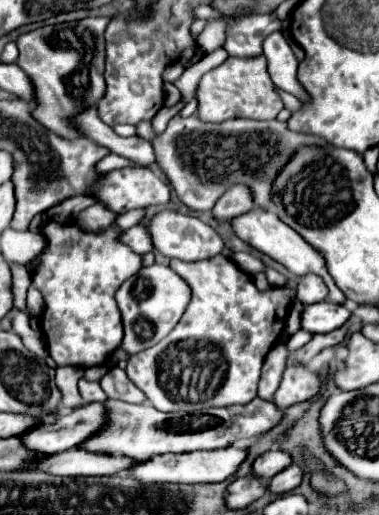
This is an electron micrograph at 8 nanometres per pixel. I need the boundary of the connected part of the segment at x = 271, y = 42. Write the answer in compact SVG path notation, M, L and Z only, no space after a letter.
M268 34L268 38L264 38L264 56L268 60L268 74L272 78L272 82L294 94L298 100L306 100L306 92L302 90L300 82L296 80L296 68L298 68L298 60L294 58L290 46L286 44L286 38L282 34Z

